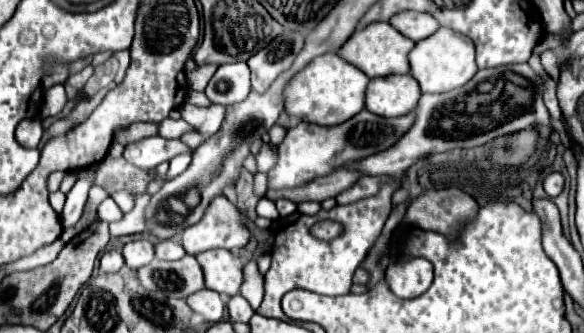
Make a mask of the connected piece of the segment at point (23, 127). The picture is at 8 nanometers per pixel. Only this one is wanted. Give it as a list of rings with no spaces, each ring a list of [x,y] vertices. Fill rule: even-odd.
[[[24,119],[16,127],[16,139],[24,147],[38,147],[40,137],[42,137],[42,121],[40,119]]]

